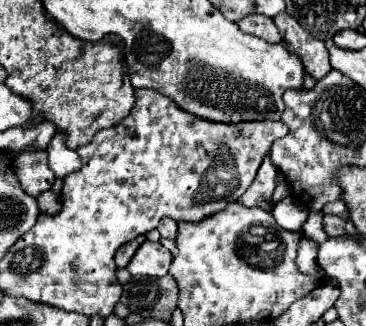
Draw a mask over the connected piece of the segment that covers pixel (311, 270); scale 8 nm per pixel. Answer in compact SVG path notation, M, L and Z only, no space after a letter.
M304 236L304 240L300 240L300 248L298 248L298 260L296 260L296 266L302 270L302 272L308 272L308 274L318 274L320 268L316 264L316 248L318 244L310 238Z

